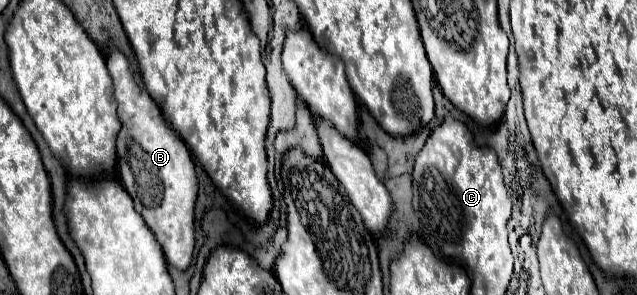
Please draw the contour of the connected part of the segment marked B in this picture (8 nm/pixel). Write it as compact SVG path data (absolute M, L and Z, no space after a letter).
M112 48L110 54L106 56L106 66L114 82L114 96L118 102L118 116L122 122L122 130L118 134L118 170L124 188L134 200L136 210L142 214L144 222L148 228L154 232L156 240L160 242L166 262L178 270L186 270L190 266L192 254L194 254L194 204L196 204L196 192L198 192L198 182L196 182L196 172L194 172L194 162L190 156L188 146L182 142L182 138L168 126L168 122L162 118L160 108L156 102L152 102L150 94L146 90L140 90L140 86L134 80L134 74L130 72L130 64L126 56Z

